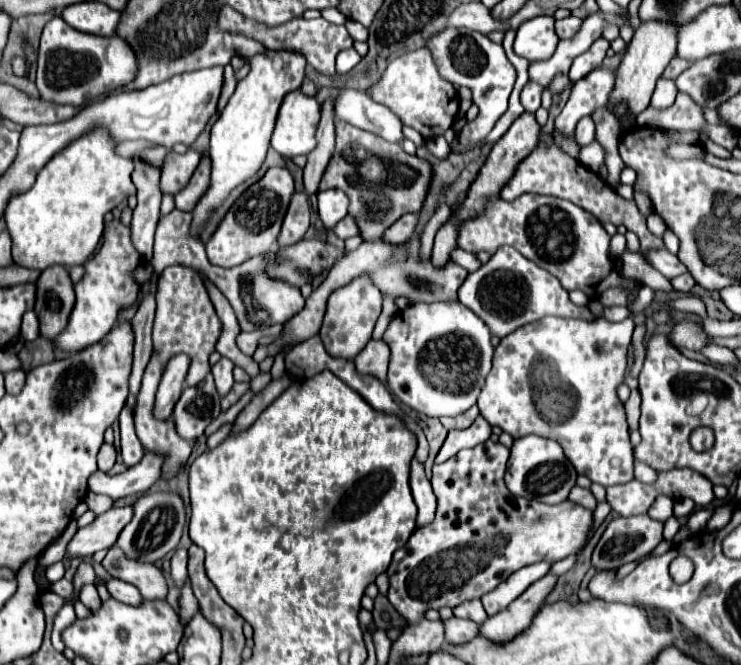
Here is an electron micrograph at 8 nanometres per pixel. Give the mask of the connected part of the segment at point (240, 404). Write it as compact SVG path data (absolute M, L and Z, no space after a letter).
M249 390L235 405L215 418L206 428L204 434L208 437L216 432L222 425L233 422L243 408L251 401L253 396L254 393Z

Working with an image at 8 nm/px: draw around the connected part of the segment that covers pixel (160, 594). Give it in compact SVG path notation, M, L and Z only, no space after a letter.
M109 548L105 560L101 562L103 568L119 580L125 580L141 590L147 600L157 600L167 596L167 582L157 564L141 564L139 560L129 560L121 548Z

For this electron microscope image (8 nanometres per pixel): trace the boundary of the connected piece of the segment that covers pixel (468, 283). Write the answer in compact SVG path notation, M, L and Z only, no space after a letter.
M503 246L501 252L497 252L487 264L467 276L467 280L459 288L459 300L467 308L471 308L499 338L505 338L509 332L521 328L523 324L535 322L549 314L593 320L591 312L585 306L575 306L569 300L567 290L555 276L521 256L511 246Z

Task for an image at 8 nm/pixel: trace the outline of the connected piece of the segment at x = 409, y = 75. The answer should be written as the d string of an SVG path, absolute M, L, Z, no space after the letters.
M419 48L409 54L395 58L385 72L381 74L379 82L373 84L367 92L375 102L391 108L405 126L415 128L425 140L433 140L443 136L459 110L459 96L451 82L447 82L439 72L437 64L429 52L429 48Z

